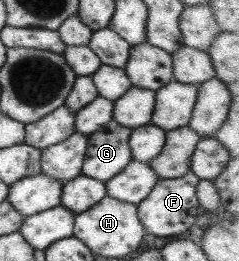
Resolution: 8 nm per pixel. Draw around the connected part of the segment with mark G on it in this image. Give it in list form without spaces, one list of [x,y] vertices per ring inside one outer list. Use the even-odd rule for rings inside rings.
[[[111,119],[89,134],[81,174],[105,182],[120,173],[132,160],[127,142],[130,132],[130,129]]]

